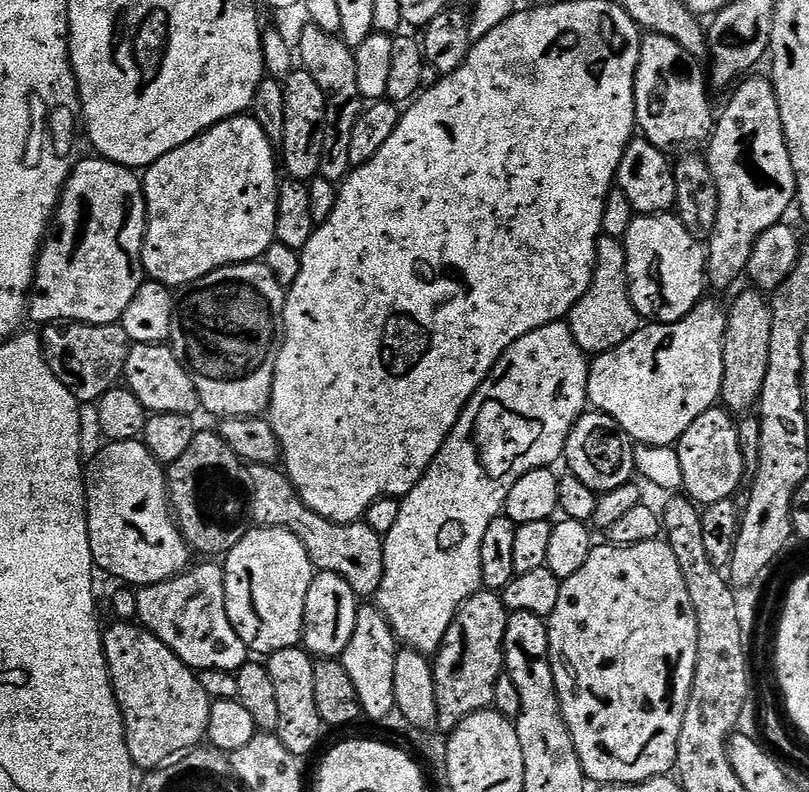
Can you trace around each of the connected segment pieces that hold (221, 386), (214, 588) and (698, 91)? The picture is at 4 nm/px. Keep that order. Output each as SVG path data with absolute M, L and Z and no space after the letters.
M262 262L231 264L225 268L219 268L210 274L206 274L198 282L187 285L179 293L178 299L174 303L170 347L175 356L183 359L188 373L192 375L192 381L200 395L200 408L203 411L213 412L216 418L223 418L225 416L258 416L267 413L268 406L272 402L272 383L274 382L274 370L276 369L278 354L280 353L280 342L284 338L285 295L286 290L276 281L274 274L270 274L270 270Z
M216 562L200 563L204 564L189 567L169 580L143 585L136 592L138 620L189 668L234 674L249 663L250 653L226 614L223 567Z
M648 34L641 39L636 67L636 122L643 139L671 150L679 144L703 145L711 137L714 112L712 116L712 104L708 101L710 84L700 64L697 57L670 38Z

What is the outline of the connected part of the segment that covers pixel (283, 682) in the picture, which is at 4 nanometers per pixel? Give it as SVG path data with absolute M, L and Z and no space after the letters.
M303 647L278 650L267 657L266 667L274 681L274 694L278 697L278 726L275 736L290 750L290 754L307 758L320 744L320 735L326 726L318 714L318 702L314 699L314 670L317 661Z

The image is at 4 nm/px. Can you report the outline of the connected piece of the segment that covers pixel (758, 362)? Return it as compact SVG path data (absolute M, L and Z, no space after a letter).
M759 290L744 292L732 308L727 309L728 321L722 350L722 386L720 400L723 407L733 414L748 414L759 405L762 382L766 382L766 366L770 366L770 330L772 309L765 293Z

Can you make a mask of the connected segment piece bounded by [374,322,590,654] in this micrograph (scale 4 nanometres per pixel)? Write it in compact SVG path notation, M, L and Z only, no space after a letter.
M557 322L555 324L547 324L546 326L542 326L538 330L534 330L530 334L526 334L522 338L518 338L518 342L514 342L509 348L504 351L502 354L502 358L500 361L496 363L495 366L490 370L490 374L488 377L484 379L482 382L482 386L478 386L478 390L475 394L470 398L470 402L466 402L466 406L462 410L462 414L458 418L458 422L454 426L454 430L450 430L450 434L446 438L446 442L442 446L442 450L436 457L434 458L434 462L430 465L429 468L424 472L424 477L414 485L413 488L408 491L407 496L403 497L400 500L400 509L398 510L398 522L394 522L394 530L390 530L388 535L384 537L384 573L382 574L382 586L380 589L376 591L374 600L378 605L381 612L383 612L384 617L390 622L390 626L392 627L392 632L395 634L397 641L401 645L413 648L414 650L418 650L419 652L423 652L425 654L435 654L436 651L440 648L440 643L442 642L442 638L446 636L446 630L450 630L450 622L456 617L456 611L459 610L462 605L468 601L470 597L473 596L478 591L481 591L482 585L480 579L482 578L482 538L486 535L486 526L490 526L490 522L494 522L494 518L496 516L501 515L504 510L504 503L506 502L506 498L508 497L508 491L510 490L510 486L514 486L514 482L518 482L518 478L522 478L522 474L526 474L530 470L534 470L535 468L547 468L549 466L555 465L555 460L558 461L563 457L564 447L566 446L566 442L568 441L568 435L570 434L570 430L572 427L578 422L578 418L583 416L586 409L589 407L588 403L588 369L590 367L589 361L586 359L586 353L576 345L574 342L574 334L568 329L567 323Z

